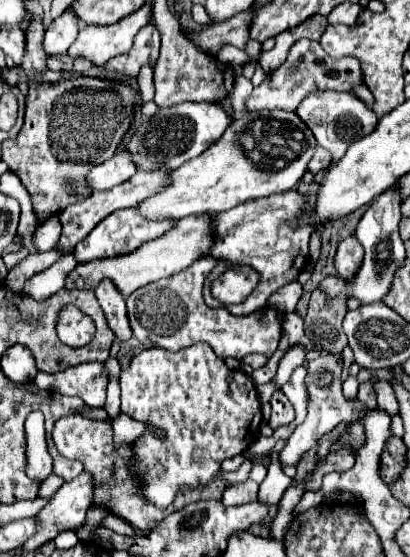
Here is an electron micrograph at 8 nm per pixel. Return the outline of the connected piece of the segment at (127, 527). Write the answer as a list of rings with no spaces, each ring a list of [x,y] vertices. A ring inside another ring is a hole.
[[[109,513],[100,525],[103,525],[121,535],[135,536],[134,528],[129,523],[125,522],[124,519],[113,513]]]

